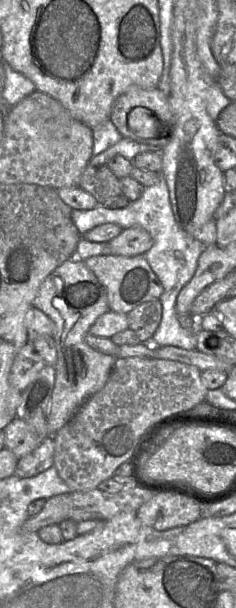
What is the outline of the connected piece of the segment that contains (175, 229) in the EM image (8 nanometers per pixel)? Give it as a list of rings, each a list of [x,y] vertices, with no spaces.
[[[161,174],[155,184],[145,187],[142,195],[137,200],[130,201],[126,207],[112,209],[101,203],[91,210],[73,209],[71,218],[81,235],[104,223],[114,223],[122,229],[140,226],[150,233],[154,243],[143,255],[160,280],[163,293],[159,298],[162,304],[161,322],[149,343],[154,346],[175,346],[186,350],[196,349],[197,334],[180,326],[175,304],[179,292],[195,273],[204,246],[176,222],[170,203],[168,186]]]

